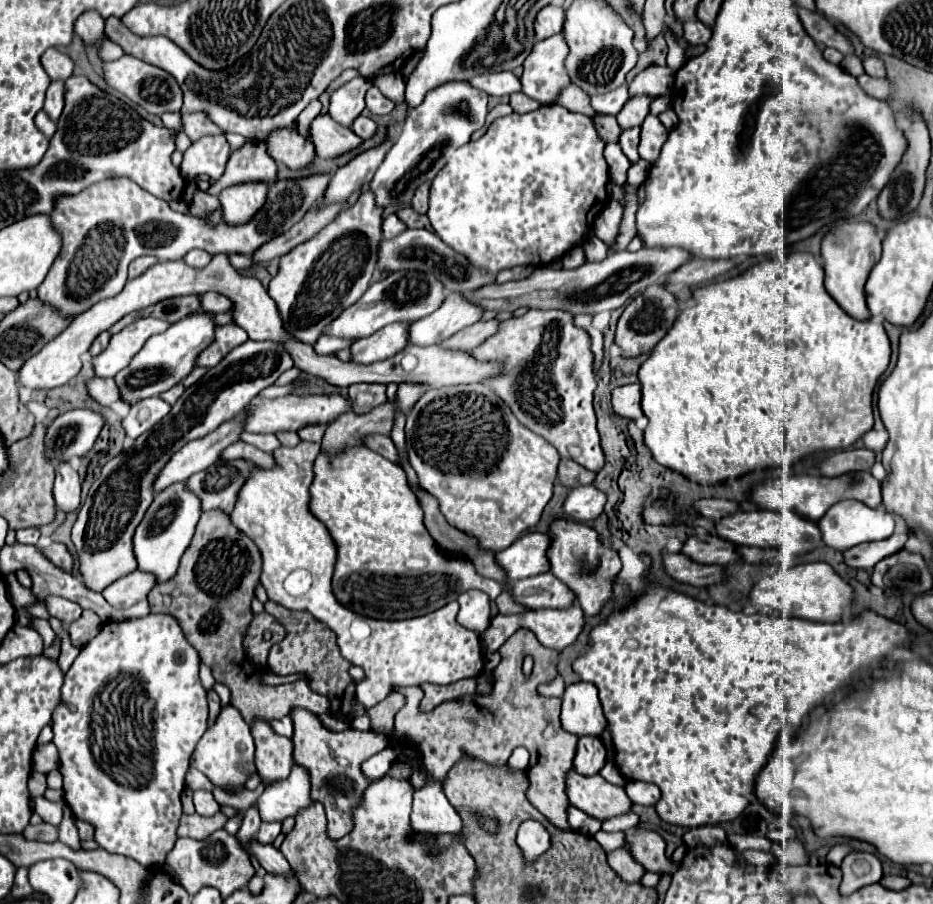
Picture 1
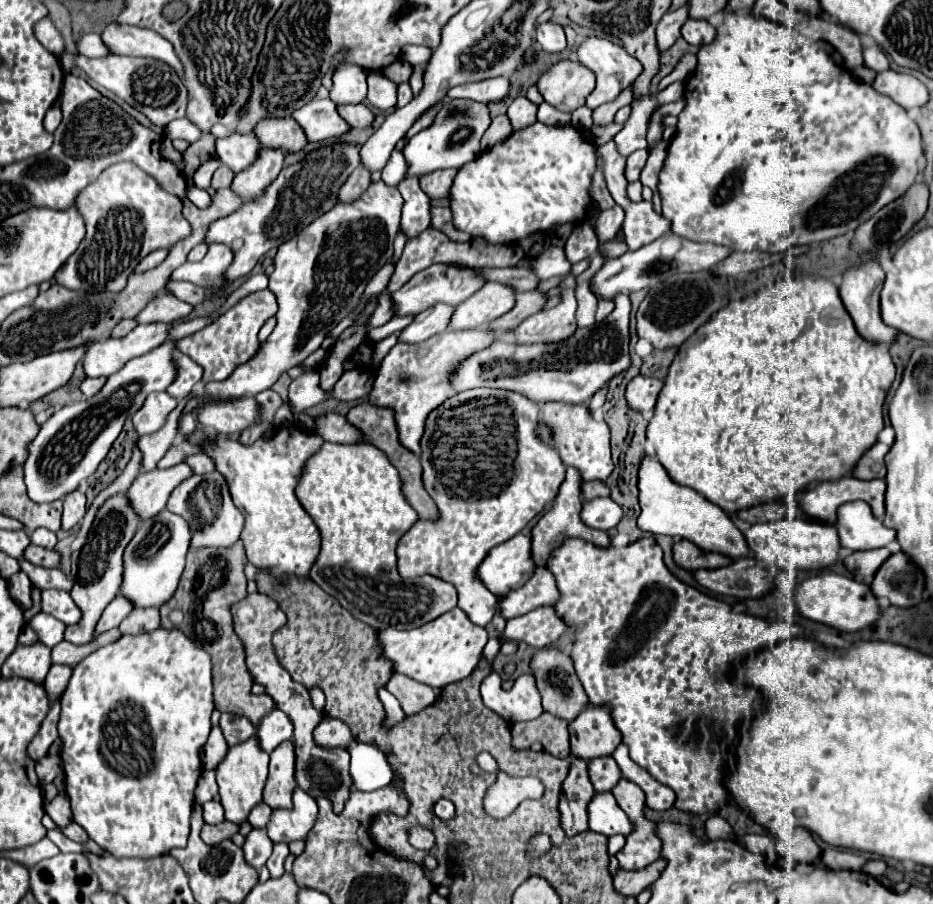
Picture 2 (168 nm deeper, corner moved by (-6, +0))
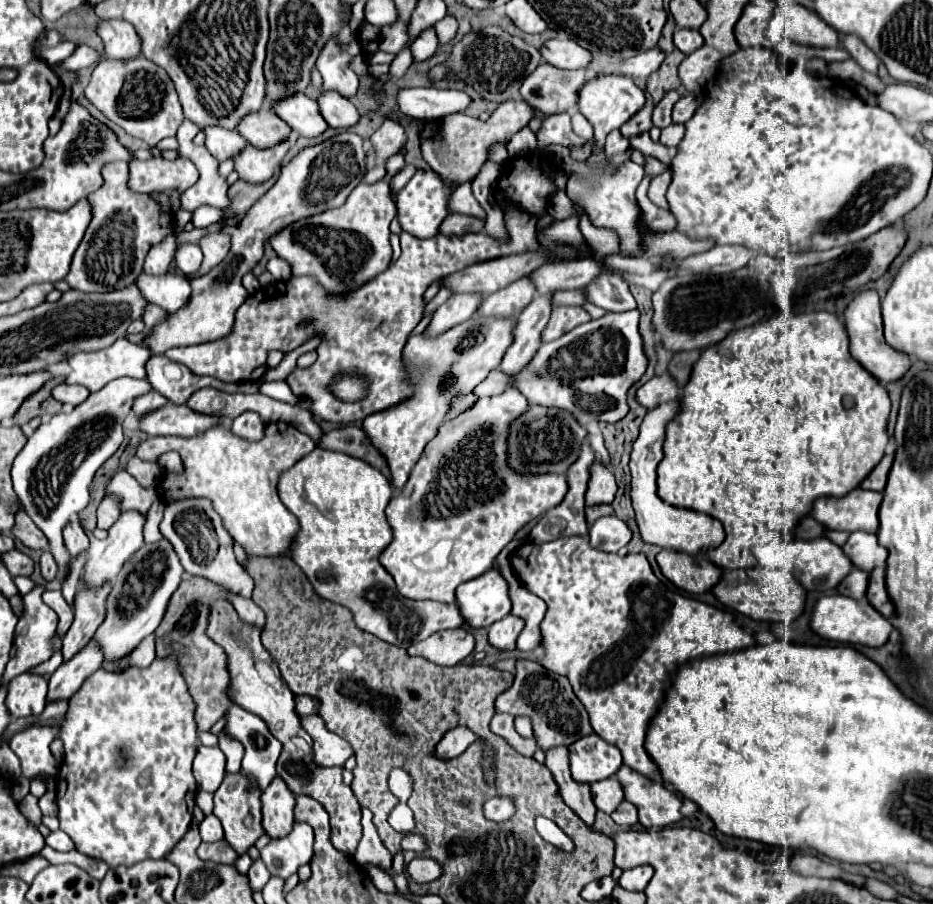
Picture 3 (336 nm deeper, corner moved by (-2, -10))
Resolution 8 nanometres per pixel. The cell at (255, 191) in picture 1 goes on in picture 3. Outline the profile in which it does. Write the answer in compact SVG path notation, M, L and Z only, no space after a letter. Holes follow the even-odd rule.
M298 135L288 137L288 139L284 139L284 143L278 143L276 147L268 147L268 149L256 149L256 147L246 145L244 151L240 151L240 155L236 155L236 159L234 159L234 161L236 161L236 171L238 171L240 179L244 179L244 181L248 181L248 183L262 183L262 181L270 179L270 177L280 169L282 159L284 159L284 155L288 153L288 149L290 149L290 145L292 145L292 141L294 141L296 137L298 137Z

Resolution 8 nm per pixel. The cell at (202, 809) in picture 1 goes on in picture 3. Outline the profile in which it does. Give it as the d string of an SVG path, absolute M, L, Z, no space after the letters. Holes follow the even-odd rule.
M206 815L204 821L200 823L200 837L204 843L212 843L212 841L220 841L224 839L224 831L220 825L220 819L216 815Z

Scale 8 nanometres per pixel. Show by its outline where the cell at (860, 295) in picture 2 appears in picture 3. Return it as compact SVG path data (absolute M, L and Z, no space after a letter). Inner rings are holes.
M862 291L854 297L854 301L846 307L846 331L850 337L850 353L858 359L858 363L872 373L882 385L898 381L906 375L910 369L910 357L906 353L900 353L892 349L882 335L882 315L880 315L880 297L876 291Z

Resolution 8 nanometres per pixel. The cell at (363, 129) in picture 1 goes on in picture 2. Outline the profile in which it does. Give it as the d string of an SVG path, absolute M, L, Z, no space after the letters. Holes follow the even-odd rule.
M358 103L358 105L340 105L338 111L350 123L350 127L366 129L374 121L374 113L364 103Z

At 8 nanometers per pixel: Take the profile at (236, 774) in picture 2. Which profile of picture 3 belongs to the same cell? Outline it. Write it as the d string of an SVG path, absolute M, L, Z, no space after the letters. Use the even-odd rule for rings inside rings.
M242 773L226 775L218 791L214 793L214 815L222 821L224 839L232 845L238 855L248 853L248 849L262 837L262 813L260 813L260 791L248 791L248 779Z

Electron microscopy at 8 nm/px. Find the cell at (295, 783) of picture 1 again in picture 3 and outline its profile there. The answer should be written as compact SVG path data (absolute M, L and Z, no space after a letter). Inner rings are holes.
M294 823L294 829L284 839L272 839L260 853L270 875L288 879L298 873L298 867L310 863L314 831L308 823Z

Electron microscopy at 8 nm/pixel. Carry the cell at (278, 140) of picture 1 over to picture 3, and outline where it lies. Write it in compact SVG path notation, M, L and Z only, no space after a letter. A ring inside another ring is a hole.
M260 109L252 115L244 115L238 123L238 133L254 147L266 149L292 135L292 129L270 109Z

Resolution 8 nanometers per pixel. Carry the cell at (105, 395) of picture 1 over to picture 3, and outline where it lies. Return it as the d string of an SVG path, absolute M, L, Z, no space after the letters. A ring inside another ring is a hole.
M60 383L52 389L52 395L56 401L60 403L70 403L70 405L80 405L88 395L90 391L84 389L82 385L68 385L68 383Z

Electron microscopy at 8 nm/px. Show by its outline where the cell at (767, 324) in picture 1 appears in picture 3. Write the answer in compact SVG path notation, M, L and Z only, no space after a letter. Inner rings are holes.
M806 313L806 315L794 315L792 319L768 319L762 323L756 323L752 327L732 331L722 343L708 347L698 363L692 369L692 377L688 385L684 387L684 393L680 395L682 411L676 415L676 419L666 429L666 441L664 441L664 459L658 465L658 497L662 497L666 503L682 509L700 511L704 515L710 515L718 519L724 525L726 539L720 547L714 547L708 551L708 559L724 569L752 569L756 567L756 559L752 555L752 547L758 541L770 541L776 537L792 537L794 527L812 511L812 505L820 497L844 497L848 491L860 487L860 483L866 479L866 475L880 463L884 457L884 449L888 443L888 413L890 413L890 399L884 389L856 359L852 359L848 351L848 335L840 319L832 313Z

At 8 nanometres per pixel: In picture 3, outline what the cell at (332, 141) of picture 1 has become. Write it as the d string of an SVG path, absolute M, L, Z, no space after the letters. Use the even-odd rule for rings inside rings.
M296 93L288 99L282 99L280 103L276 103L274 113L302 137L316 137L328 129L326 121L318 111L318 103L304 93Z

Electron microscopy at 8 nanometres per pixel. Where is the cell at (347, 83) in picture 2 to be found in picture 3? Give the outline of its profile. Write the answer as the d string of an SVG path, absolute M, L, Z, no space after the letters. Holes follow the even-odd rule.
M332 37L326 45L324 51L320 53L316 67L322 73L324 79L324 89L336 89L344 97L354 97L358 91L358 75L350 67L350 61L362 53L360 41L352 39L346 45L336 43L336 37Z

